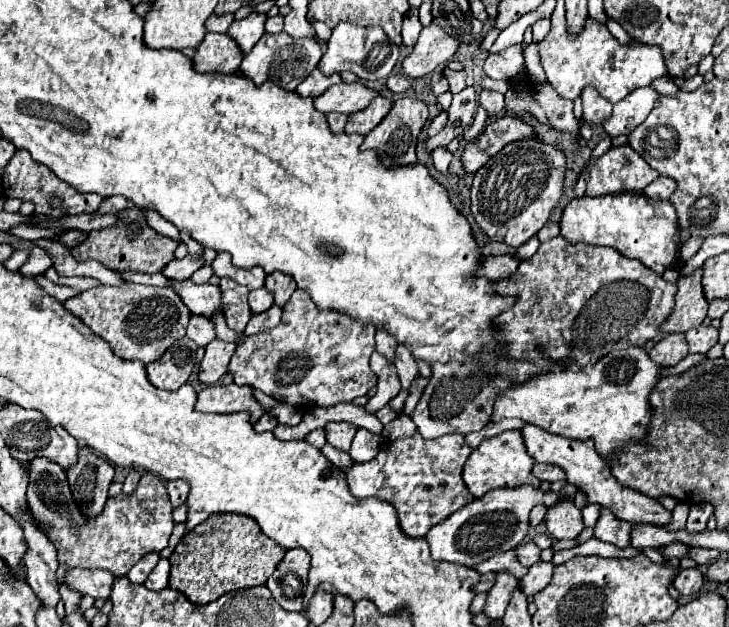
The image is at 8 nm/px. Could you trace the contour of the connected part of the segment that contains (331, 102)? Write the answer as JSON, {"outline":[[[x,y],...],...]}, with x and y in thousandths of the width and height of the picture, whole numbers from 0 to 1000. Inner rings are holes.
{"outline":[[[465,132],[460,139],[451,139],[443,152],[429,158],[429,167],[440,180],[487,180],[501,174],[509,158],[517,155],[512,142],[503,142],[498,132]]]}

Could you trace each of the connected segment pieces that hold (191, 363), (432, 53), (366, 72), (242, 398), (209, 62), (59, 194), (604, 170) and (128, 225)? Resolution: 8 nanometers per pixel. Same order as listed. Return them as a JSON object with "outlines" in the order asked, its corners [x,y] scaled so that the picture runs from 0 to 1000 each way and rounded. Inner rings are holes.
{"outlines":[[[[257,537],[246,541],[246,547],[237,547],[221,573],[202,582],[202,604],[226,624],[237,624],[246,614],[257,611],[265,585],[267,585],[267,560],[270,550],[259,544]]],[[[591,37],[588,43],[580,43],[572,72],[567,75],[564,88],[553,97],[553,113],[561,123],[580,123],[599,107],[610,104],[624,81],[630,78],[630,62],[613,56],[608,43]]],[[[465,37],[449,69],[449,85],[438,97],[438,110],[446,120],[481,113],[498,129],[514,129],[531,123],[547,94],[547,72],[536,69],[520,43],[487,43],[481,37]]],[[[289,614],[270,627],[270,656],[287,659],[322,659],[322,656],[342,656],[344,675],[364,659],[364,652],[347,636],[344,617],[317,614]]],[[[284,53],[278,69],[267,78],[265,107],[273,116],[325,116],[333,85],[303,53]]],[[[23,238],[18,254],[7,263],[4,270],[4,292],[1,292],[1,308],[7,314],[21,314],[29,321],[43,321],[48,327],[45,337],[45,352],[51,346],[67,346],[67,349],[84,349],[92,343],[108,343],[108,340],[130,340],[144,314],[130,311],[130,308],[108,308],[103,298],[95,292],[86,292],[67,266],[48,260],[43,247],[37,247],[34,238]]],[[[863,231],[838,234],[830,247],[808,260],[805,270],[808,270],[805,282],[808,314],[855,305],[879,308],[896,285],[904,282],[904,276],[893,270],[888,257]]],[[[174,330],[169,340],[163,340],[163,352],[139,368],[125,368],[119,384],[97,397],[103,413],[133,413],[144,426],[155,432],[188,432],[188,435],[221,435],[224,426],[237,413],[237,404],[243,397],[243,384],[224,378],[213,372],[196,340],[188,330]]]]}

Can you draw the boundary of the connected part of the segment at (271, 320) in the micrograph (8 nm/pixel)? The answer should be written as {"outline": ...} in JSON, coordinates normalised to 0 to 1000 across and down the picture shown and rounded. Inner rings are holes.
{"outline":[[[374,486],[366,496],[353,499],[353,502],[344,506],[344,512],[342,512],[339,525],[336,525],[336,534],[350,534],[355,528],[374,525],[377,515],[383,515],[383,509],[385,509],[385,490],[383,486]]]}

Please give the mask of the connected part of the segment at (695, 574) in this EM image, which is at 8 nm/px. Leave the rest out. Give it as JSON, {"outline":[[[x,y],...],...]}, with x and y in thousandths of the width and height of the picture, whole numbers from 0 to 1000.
{"outline":[[[937,907],[923,933],[934,949],[953,949],[964,936],[964,914],[959,907]]]}

